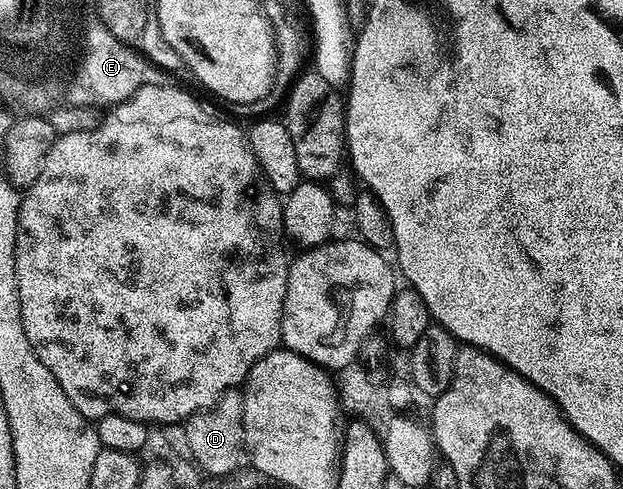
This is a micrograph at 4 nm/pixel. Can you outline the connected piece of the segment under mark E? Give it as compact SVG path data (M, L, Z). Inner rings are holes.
M94 24L94 28L90 28L90 52L86 52L86 64L82 64L82 72L78 72L78 80L74 80L74 88L70 88L70 100L78 100L78 106L89 108L102 104L113 106L144 86L167 83L167 73L146 59L142 52L130 49L127 41L117 40L109 30L102 32L105 25L98 26Z

